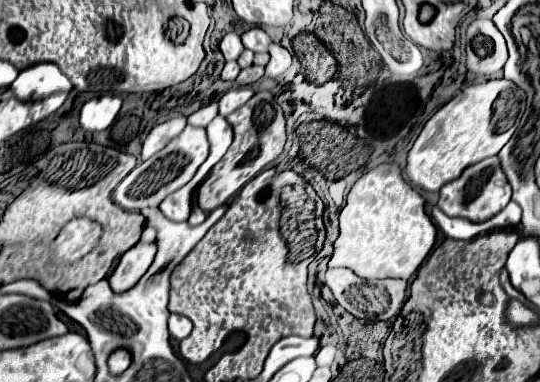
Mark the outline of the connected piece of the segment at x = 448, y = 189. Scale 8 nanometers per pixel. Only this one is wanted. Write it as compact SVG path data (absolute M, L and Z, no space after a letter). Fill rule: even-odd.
M485 158L477 162L475 166L469 166L457 180L445 184L441 188L441 196L437 206L447 214L447 216L457 216L457 218L467 218L475 222L485 222L493 218L501 208L505 208L511 202L511 186L499 166L499 158Z

